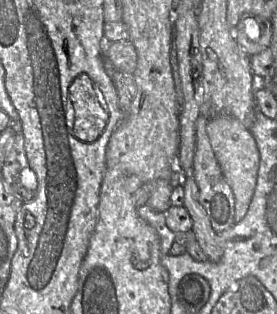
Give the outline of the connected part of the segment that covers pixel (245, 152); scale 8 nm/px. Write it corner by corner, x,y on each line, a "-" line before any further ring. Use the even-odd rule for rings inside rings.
229,116
208,119
206,133
222,173
232,189
235,199
234,219
237,224
245,217
256,187
260,161
256,141
240,121

